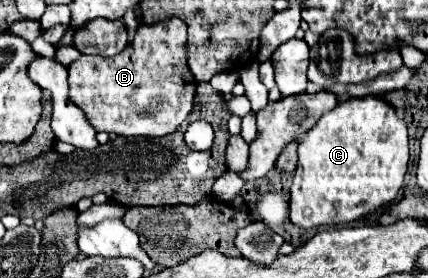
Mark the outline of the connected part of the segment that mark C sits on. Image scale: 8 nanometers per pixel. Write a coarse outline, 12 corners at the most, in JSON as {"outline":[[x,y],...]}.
{"outline":[[377,96],[299,142],[289,220],[309,230],[397,198],[407,126]]}

